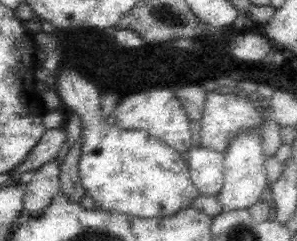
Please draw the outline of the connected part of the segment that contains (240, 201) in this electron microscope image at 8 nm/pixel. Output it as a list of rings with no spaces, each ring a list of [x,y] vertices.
[[[241,134],[231,140],[231,145],[224,152],[224,186],[219,193],[218,200],[221,202],[224,212],[233,210],[249,209],[253,204],[263,200],[267,185],[267,175],[263,164],[266,157],[263,155],[261,139],[252,134]]]

